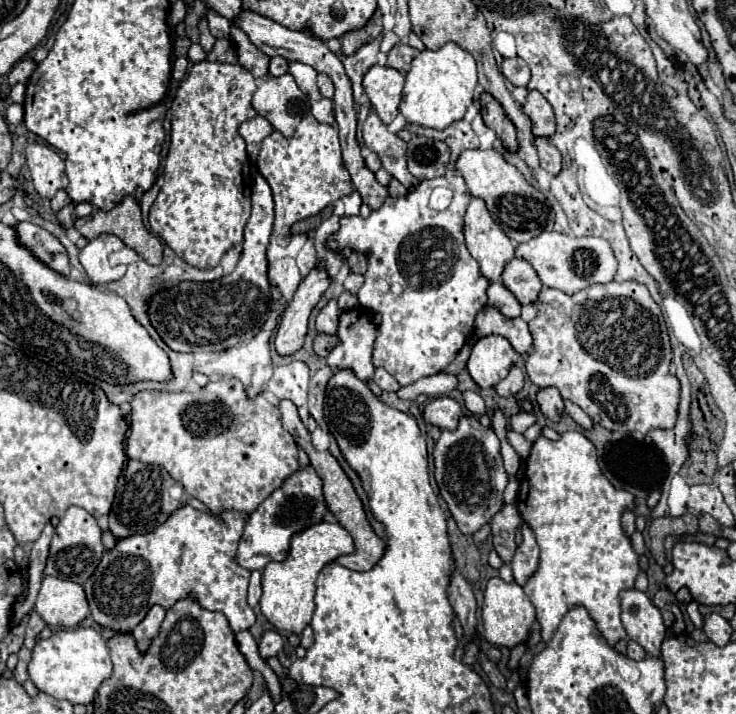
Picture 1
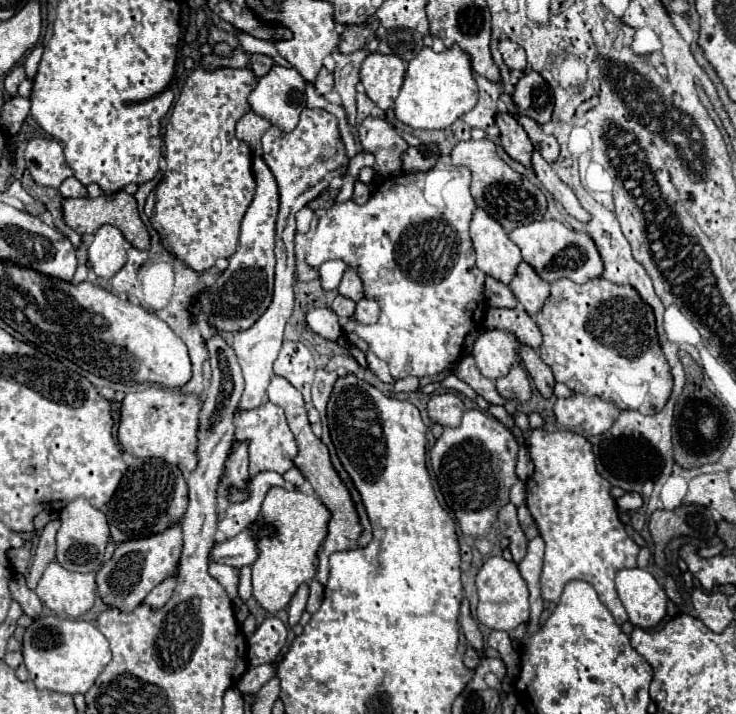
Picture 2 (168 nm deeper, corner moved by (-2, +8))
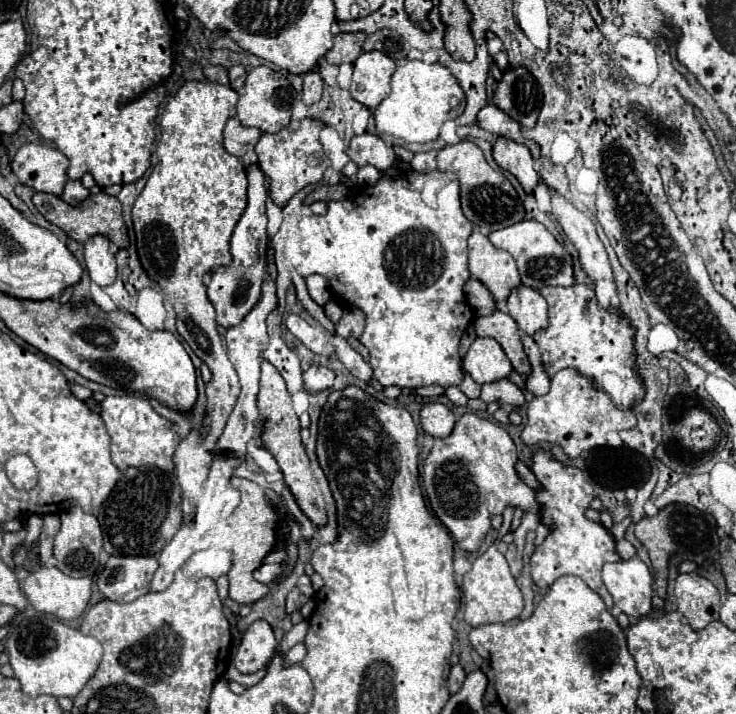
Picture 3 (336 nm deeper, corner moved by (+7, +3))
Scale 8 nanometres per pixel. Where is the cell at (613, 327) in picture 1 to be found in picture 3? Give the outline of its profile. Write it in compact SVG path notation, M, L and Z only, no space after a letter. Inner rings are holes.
M573 284L569 288L545 286L539 290L549 304L549 326L533 338L543 354L547 374L553 376L561 368L577 368L583 376L591 376L595 388L607 392L617 408L631 408L643 400L645 388L637 380L633 362L633 326L621 324L617 314L609 314L597 306L595 292L589 284Z

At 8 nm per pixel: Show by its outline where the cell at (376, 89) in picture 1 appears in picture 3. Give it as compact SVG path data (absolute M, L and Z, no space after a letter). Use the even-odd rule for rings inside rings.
M377 50L363 52L353 62L353 82L349 88L351 96L369 110L377 108L377 104L389 94L389 82L395 68L397 66L389 56Z

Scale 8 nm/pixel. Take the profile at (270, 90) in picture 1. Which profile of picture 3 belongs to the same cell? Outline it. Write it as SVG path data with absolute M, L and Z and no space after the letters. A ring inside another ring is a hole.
M257 66L257 68L249 70L243 88L245 88L245 92L237 102L237 118L243 126L253 126L253 128L259 128L261 132L275 134L289 124L293 88L291 88L291 84L287 84L287 78L279 80L279 74L275 74L275 70L271 70L269 66ZM283 90L285 90L285 98L281 98L281 94L279 94Z

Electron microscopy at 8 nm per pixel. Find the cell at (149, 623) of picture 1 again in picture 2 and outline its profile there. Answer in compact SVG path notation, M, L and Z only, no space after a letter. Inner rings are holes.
M170 577L170 579L162 581L158 587L154 587L154 589L148 593L148 597L144 599L144 603L146 603L150 609L164 607L164 605L166 605L166 601L170 599L170 595L172 595L172 591L174 591L174 587L176 587L176 577Z

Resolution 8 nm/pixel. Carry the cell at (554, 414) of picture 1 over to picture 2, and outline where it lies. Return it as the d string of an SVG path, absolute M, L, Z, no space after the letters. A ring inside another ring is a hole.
M524 347L520 351L520 359L524 361L528 373L532 375L532 381L534 381L536 389L540 391L540 395L544 399L550 399L554 395L554 385L556 385L550 367L546 363L542 363L542 359L536 353L536 349L532 349L532 347Z

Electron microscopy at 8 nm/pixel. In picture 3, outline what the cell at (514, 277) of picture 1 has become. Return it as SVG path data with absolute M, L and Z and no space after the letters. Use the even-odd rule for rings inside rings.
M519 286L511 292L509 300L509 314L517 322L519 330L527 336L533 336L547 324L547 302L545 298L529 286Z

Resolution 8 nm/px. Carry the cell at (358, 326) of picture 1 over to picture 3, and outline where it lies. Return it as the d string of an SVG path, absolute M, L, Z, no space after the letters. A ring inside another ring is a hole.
M313 364L309 370L303 372L303 386L309 394L329 390L333 386L333 380L335 380L333 370L329 370L325 366L319 366L319 364Z

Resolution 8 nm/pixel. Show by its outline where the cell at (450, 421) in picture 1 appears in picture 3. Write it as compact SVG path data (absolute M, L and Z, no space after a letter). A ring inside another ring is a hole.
M431 402L431 404L423 406L423 410L420 412L421 428L435 438L449 436L451 430L455 428L457 420L459 418L455 418L453 412L439 402Z

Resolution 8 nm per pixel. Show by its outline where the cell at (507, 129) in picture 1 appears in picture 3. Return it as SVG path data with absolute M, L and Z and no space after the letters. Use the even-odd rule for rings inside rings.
M497 138L493 146L493 158L503 170L511 172L519 180L527 194L531 194L539 184L539 174L533 168L533 158L525 144L517 144L509 138Z

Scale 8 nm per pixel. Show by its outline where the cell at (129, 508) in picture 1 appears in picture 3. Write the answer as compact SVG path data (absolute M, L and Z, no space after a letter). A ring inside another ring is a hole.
M155 466L129 468L117 482L99 512L99 524L105 536L105 550L113 556L159 556L183 524L181 490L175 474Z

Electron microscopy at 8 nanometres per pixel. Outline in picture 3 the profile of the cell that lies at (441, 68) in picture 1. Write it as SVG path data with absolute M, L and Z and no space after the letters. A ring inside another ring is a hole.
M409 60L397 66L391 78L389 96L373 110L375 128L379 134L401 138L403 142L431 142L439 136L445 120L461 116L465 110L465 94L455 76L441 64L425 64Z

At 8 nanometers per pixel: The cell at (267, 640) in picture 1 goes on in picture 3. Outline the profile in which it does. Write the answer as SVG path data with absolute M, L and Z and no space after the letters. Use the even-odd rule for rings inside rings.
M257 620L245 630L233 656L234 665L241 674L253 674L269 664L275 648L277 640L271 626L265 620Z

